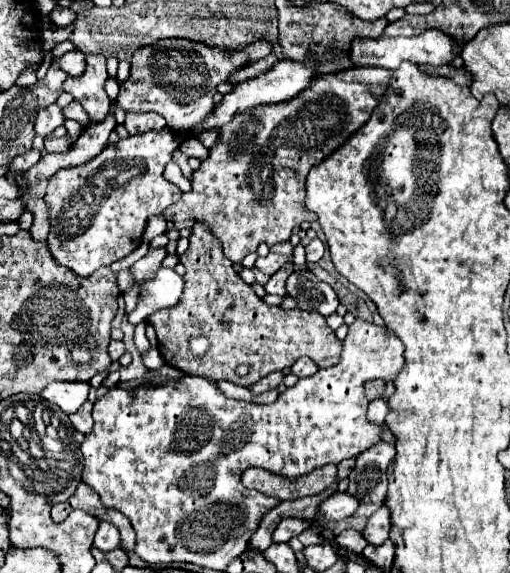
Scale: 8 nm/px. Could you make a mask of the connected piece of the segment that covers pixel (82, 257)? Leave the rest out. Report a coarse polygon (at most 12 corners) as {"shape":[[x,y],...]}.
{"shape":[[129,135],[57,171],[47,245],[87,277],[181,197],[181,139]]}

